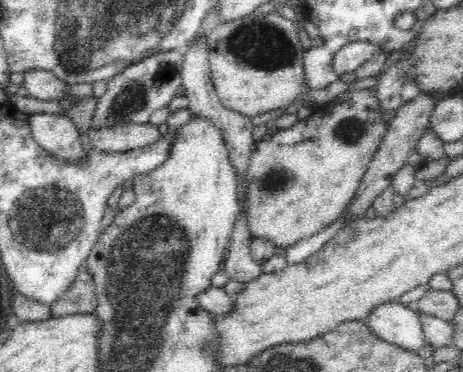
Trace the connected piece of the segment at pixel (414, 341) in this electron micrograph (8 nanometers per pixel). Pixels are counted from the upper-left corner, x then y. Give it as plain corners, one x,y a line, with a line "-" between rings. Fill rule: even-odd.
400,301
381,303
363,321
379,339
424,355
427,338
422,322
415,311

